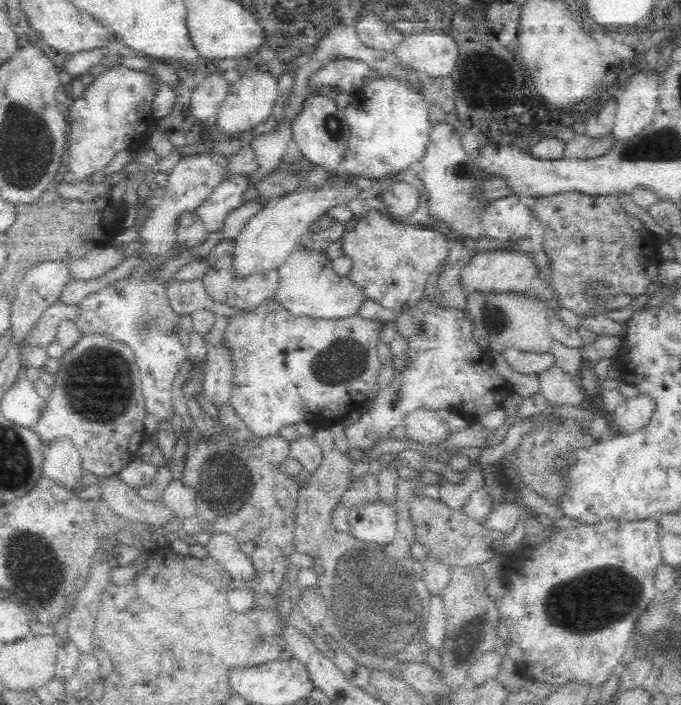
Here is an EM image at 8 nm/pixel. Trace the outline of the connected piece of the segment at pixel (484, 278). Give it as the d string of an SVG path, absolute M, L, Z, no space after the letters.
M500 249L497 251L482 251L470 255L466 264L460 270L458 289L466 298L476 293L526 293L529 287L537 282L537 269L533 255L520 251Z

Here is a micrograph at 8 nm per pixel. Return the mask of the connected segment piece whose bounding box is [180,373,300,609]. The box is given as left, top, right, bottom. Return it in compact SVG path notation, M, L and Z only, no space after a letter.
M193 373L182 387L193 426L187 432L185 469L180 481L195 490L201 528L211 535L222 532L234 536L243 553L251 558L255 575L247 586L256 592L254 607L266 609L276 605L274 598L281 592L279 586L289 564L282 550L292 542L300 484L278 469L288 458L286 439L278 434L266 439L252 436L229 404L221 408L216 420L201 411L192 398L201 390L201 378L202 374Z

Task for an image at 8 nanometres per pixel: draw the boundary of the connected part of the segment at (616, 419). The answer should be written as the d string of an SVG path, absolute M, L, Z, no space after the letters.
M639 394L630 399L624 399L620 407L609 414L609 423L613 434L629 435L642 430L654 412L655 403L650 396Z

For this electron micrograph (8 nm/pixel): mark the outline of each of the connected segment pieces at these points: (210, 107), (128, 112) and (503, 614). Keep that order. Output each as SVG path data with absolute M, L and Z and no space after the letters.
M211 73L193 90L189 102L190 117L198 124L212 123L229 93L230 83L223 74Z
M116 64L95 77L81 97L69 101L67 181L79 183L102 173L120 150L130 149L134 137L143 134L152 120L154 85L146 73Z
M658 517L638 519L637 521L606 519L594 524L580 523L579 526L554 529L544 529L542 542L531 547L525 547L516 557L503 563L501 577L508 587L508 593L498 598L497 607L500 611L500 620L508 628L511 641L508 643L506 656L516 665L524 664L528 674L536 681L561 687L568 683L578 683L584 687L598 688L610 680L612 672L621 663L623 654L631 640L634 624L638 614L648 606L648 602L657 596L658 591L654 584L654 570L662 561L661 528Z

